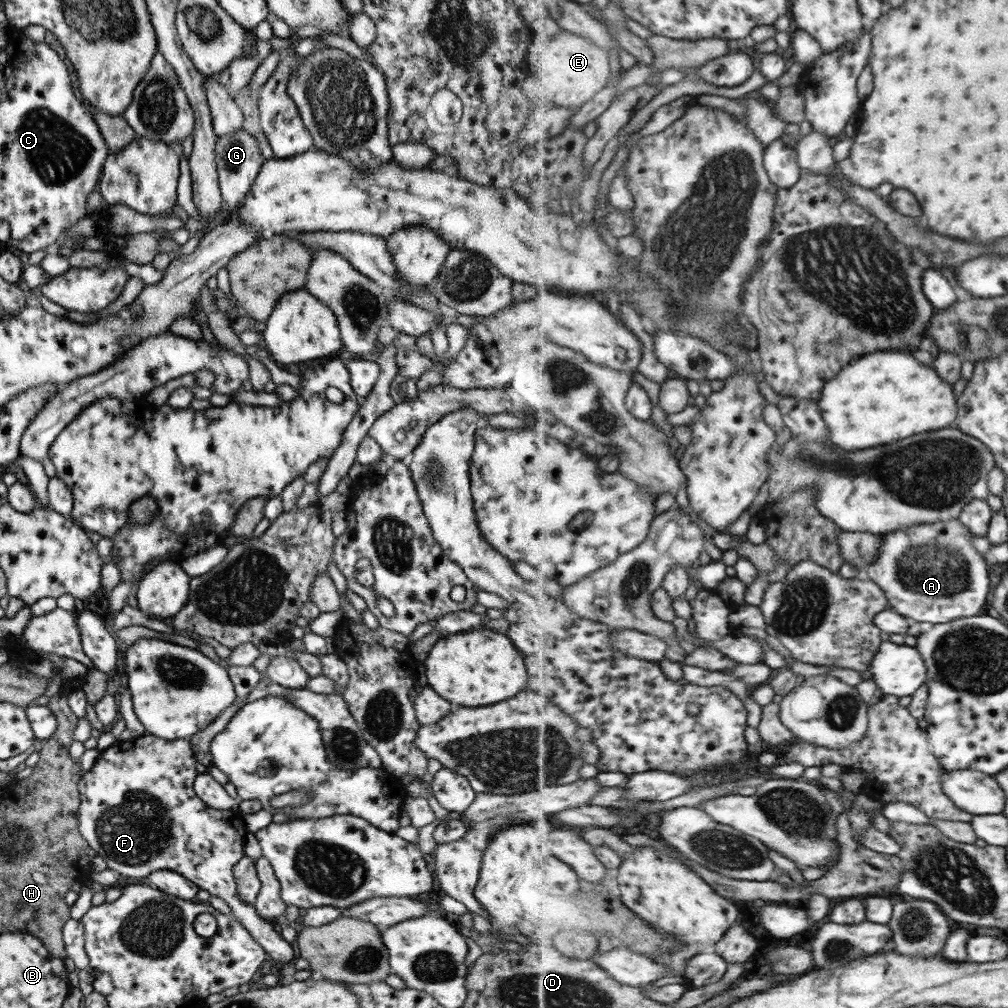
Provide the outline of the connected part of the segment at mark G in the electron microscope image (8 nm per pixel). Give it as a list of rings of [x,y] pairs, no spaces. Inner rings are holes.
[[[239,129],[229,135],[216,137],[214,155],[220,197],[223,200],[224,208],[231,212],[240,205],[240,200],[257,176],[264,159],[261,157],[261,152],[257,147],[257,141],[245,129]]]

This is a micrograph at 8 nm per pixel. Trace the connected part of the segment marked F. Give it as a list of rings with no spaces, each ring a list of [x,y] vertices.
[[[152,734],[115,740],[99,752],[91,768],[81,775],[77,784],[79,807],[77,808],[77,828],[81,838],[89,848],[100,856],[109,870],[123,876],[125,881],[144,881],[150,872],[166,870],[176,872],[190,880],[210,896],[225,902],[230,915],[247,930],[253,940],[276,962],[289,963],[297,958],[293,944],[283,940],[275,932],[274,924],[261,920],[252,905],[239,900],[236,884],[232,877],[232,866],[244,855],[244,836],[247,834],[239,810],[211,809],[201,803],[192,790],[197,775],[195,757],[186,739],[163,740]]]

